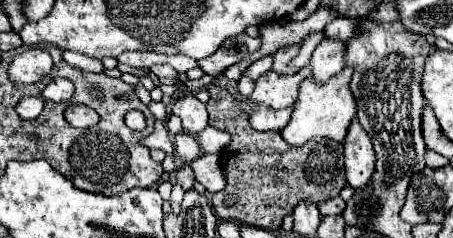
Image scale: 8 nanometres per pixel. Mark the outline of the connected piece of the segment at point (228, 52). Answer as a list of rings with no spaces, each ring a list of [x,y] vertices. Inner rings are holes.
[[[248,35],[230,37],[213,55],[198,61],[198,65],[206,74],[218,78],[228,67],[239,62],[242,57],[254,53],[258,47],[260,47],[260,37],[256,39]],[[236,53],[246,53],[246,55],[236,55]]]

